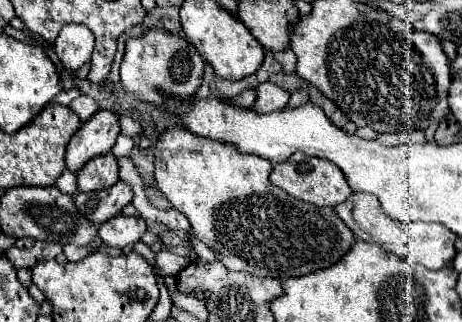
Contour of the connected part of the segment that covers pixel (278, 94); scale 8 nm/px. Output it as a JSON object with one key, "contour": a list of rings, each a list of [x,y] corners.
{"contour":[[[262,83],[260,87],[256,87],[258,91],[258,99],[254,103],[254,109],[256,111],[262,111],[262,113],[268,113],[268,111],[278,111],[278,109],[284,109],[288,105],[288,99],[290,99],[290,93],[280,89],[278,85],[274,83]]]}

